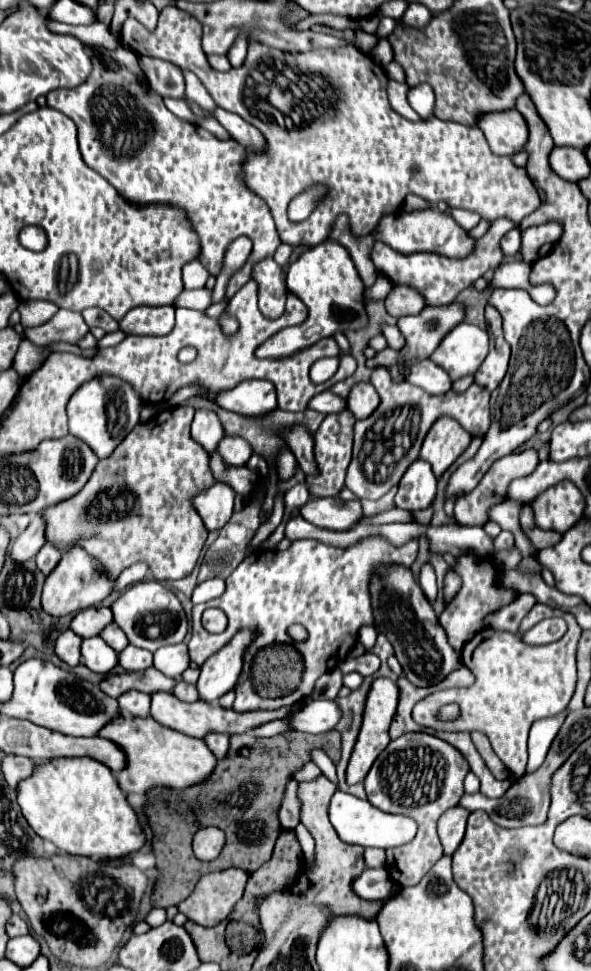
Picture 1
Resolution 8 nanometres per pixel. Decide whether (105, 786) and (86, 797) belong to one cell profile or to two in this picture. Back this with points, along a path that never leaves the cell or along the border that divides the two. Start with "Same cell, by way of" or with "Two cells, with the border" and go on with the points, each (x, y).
Same cell, by way of (93, 786)

